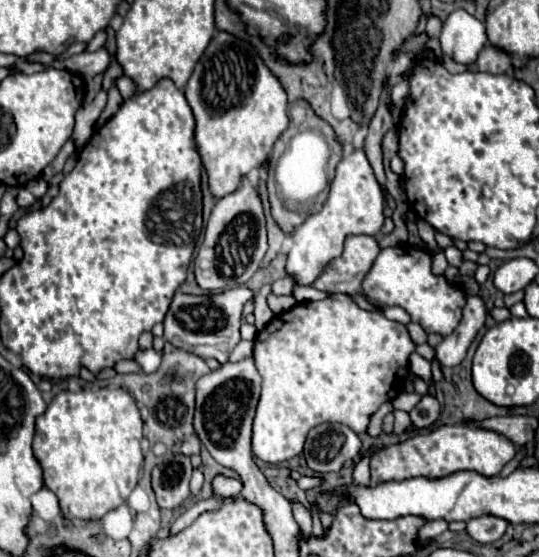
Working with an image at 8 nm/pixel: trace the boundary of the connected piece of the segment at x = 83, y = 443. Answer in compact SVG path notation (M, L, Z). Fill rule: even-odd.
M101 388L101 390L81 390L77 394L73 394L73 392L59 392L53 398L53 402L47 406L47 412L41 418L37 418L37 434L35 434L35 442L33 442L33 454L35 454L37 462L43 468L43 484L45 484L45 488L49 488L59 498L59 506L61 506L61 512L63 512L65 522L73 522L75 518L79 518L79 520L99 518L101 520L109 510L119 508L129 498L129 494L137 486L139 468L143 466L141 440L143 440L143 420L139 416L139 410L135 406L133 396L127 390L123 390L123 388L117 388L117 390L107 390L107 388Z

